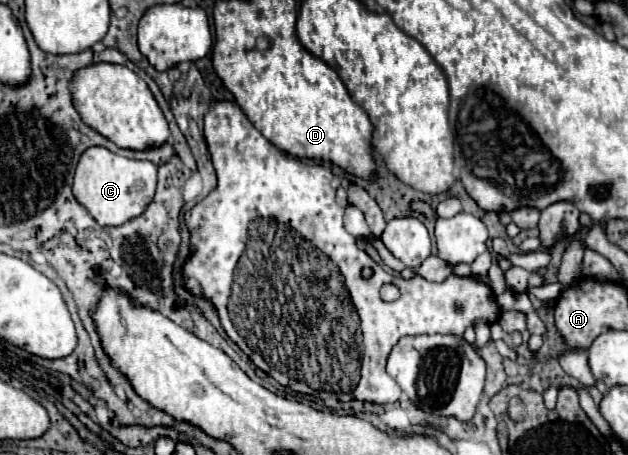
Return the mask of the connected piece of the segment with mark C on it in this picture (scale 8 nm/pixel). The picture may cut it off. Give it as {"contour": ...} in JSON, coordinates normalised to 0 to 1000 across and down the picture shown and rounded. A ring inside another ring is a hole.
{"contour":[[[148,321],[129,338],[129,352],[119,374],[116,426],[126,448],[139,457],[139,466],[161,497],[193,497],[231,466],[247,431],[250,409],[250,365],[240,356],[205,352],[174,334],[170,325]]]}

